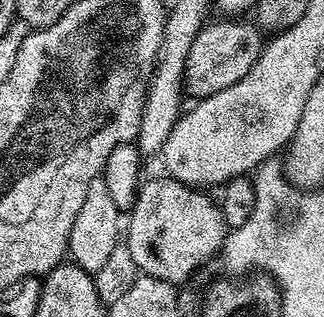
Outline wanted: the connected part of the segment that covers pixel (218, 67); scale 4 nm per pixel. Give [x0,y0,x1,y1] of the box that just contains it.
[183,18,263,99]

